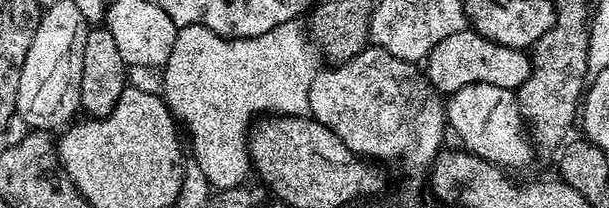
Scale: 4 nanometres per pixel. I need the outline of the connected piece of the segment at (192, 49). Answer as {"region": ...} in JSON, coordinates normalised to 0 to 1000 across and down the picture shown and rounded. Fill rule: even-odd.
{"region":[[[488,101],[468,106],[447,135],[447,154],[433,154],[433,173],[419,183],[369,183],[333,125],[302,125],[292,144],[282,250],[263,337],[263,452],[273,476],[279,543],[302,611],[310,736],[312,721],[319,736],[317,793],[335,827],[353,918],[388,904],[406,870],[404,851],[412,851],[407,649],[419,572],[445,548],[509,548],[506,423],[525,332],[525,264],[504,149],[489,120]]]}

